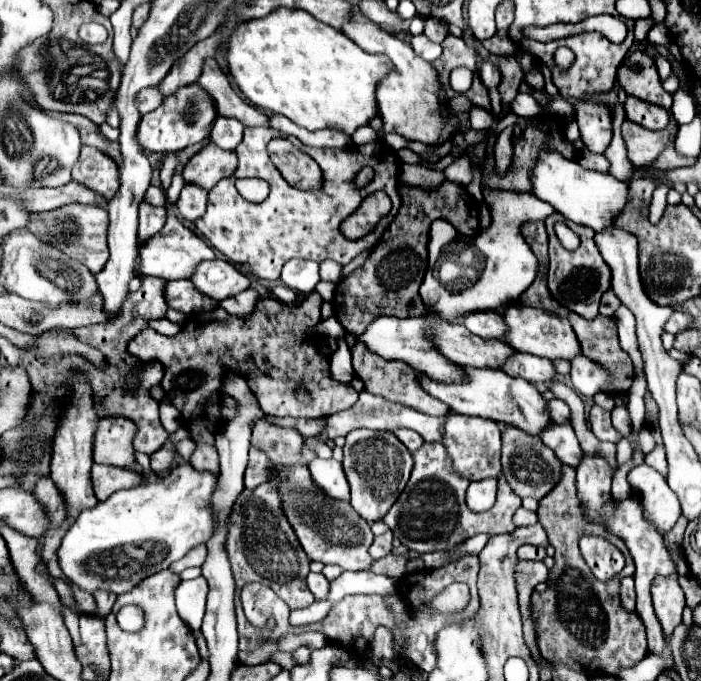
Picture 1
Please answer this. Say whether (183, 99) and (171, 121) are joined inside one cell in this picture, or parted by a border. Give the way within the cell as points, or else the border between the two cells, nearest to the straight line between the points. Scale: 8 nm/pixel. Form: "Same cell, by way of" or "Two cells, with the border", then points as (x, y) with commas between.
Same cell, by way of (175, 111)

